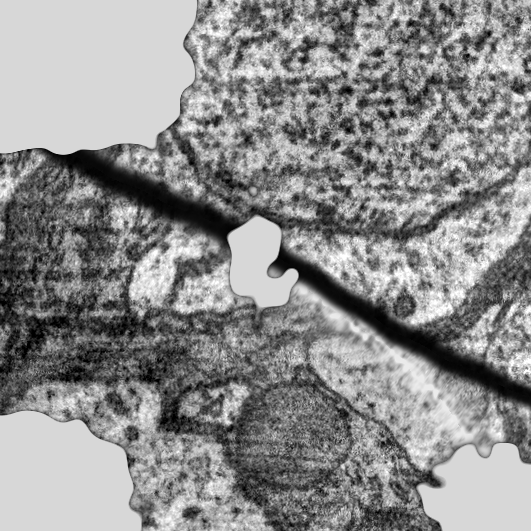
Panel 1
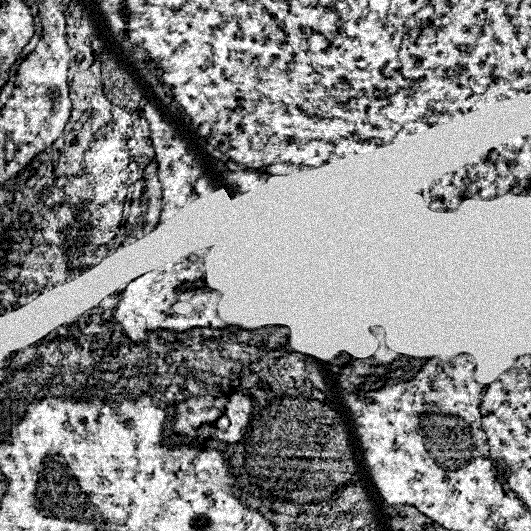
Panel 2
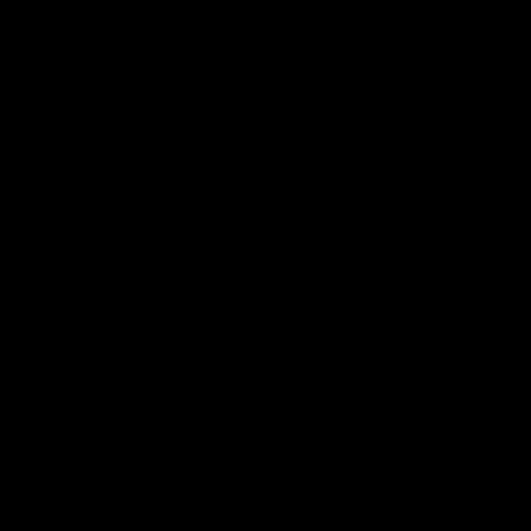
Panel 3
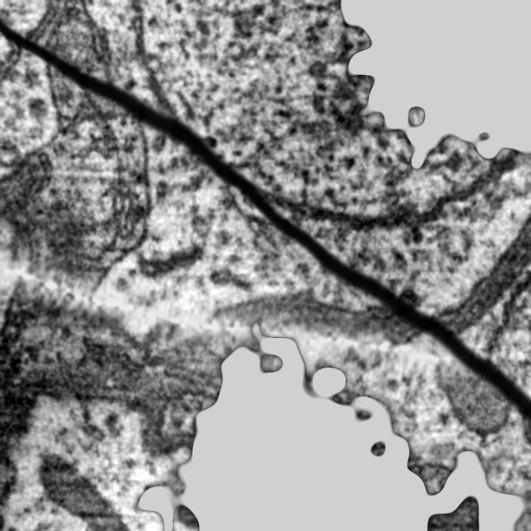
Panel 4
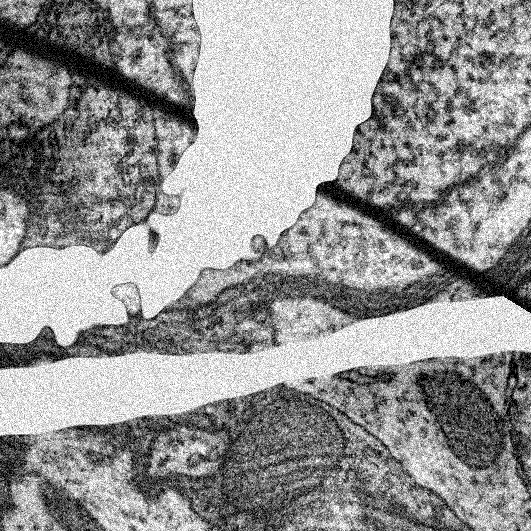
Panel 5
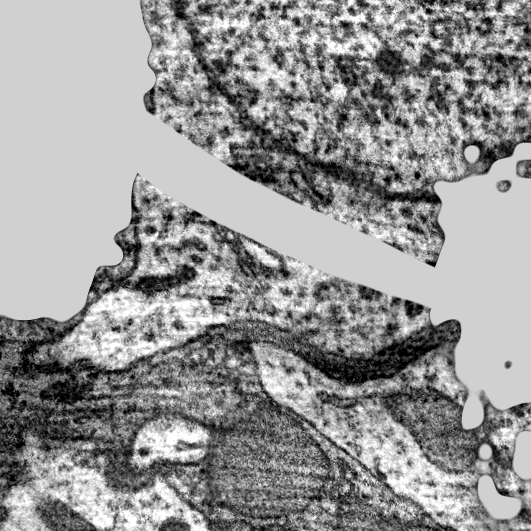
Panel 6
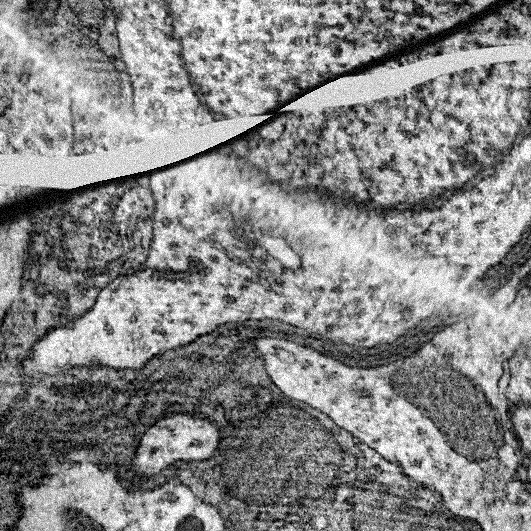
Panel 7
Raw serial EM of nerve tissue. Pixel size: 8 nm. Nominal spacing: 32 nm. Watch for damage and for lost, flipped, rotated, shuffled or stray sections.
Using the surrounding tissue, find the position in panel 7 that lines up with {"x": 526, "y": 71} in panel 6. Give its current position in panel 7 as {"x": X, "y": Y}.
{"x": 506, "y": 73}

